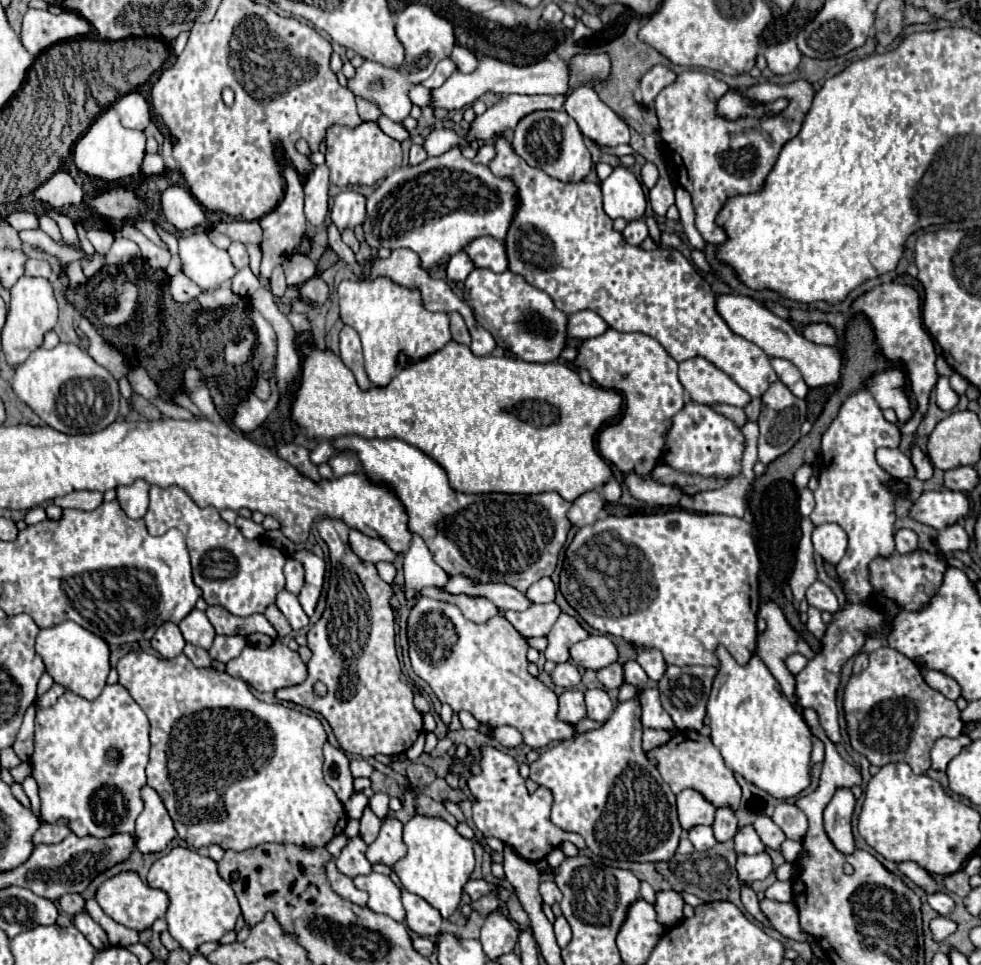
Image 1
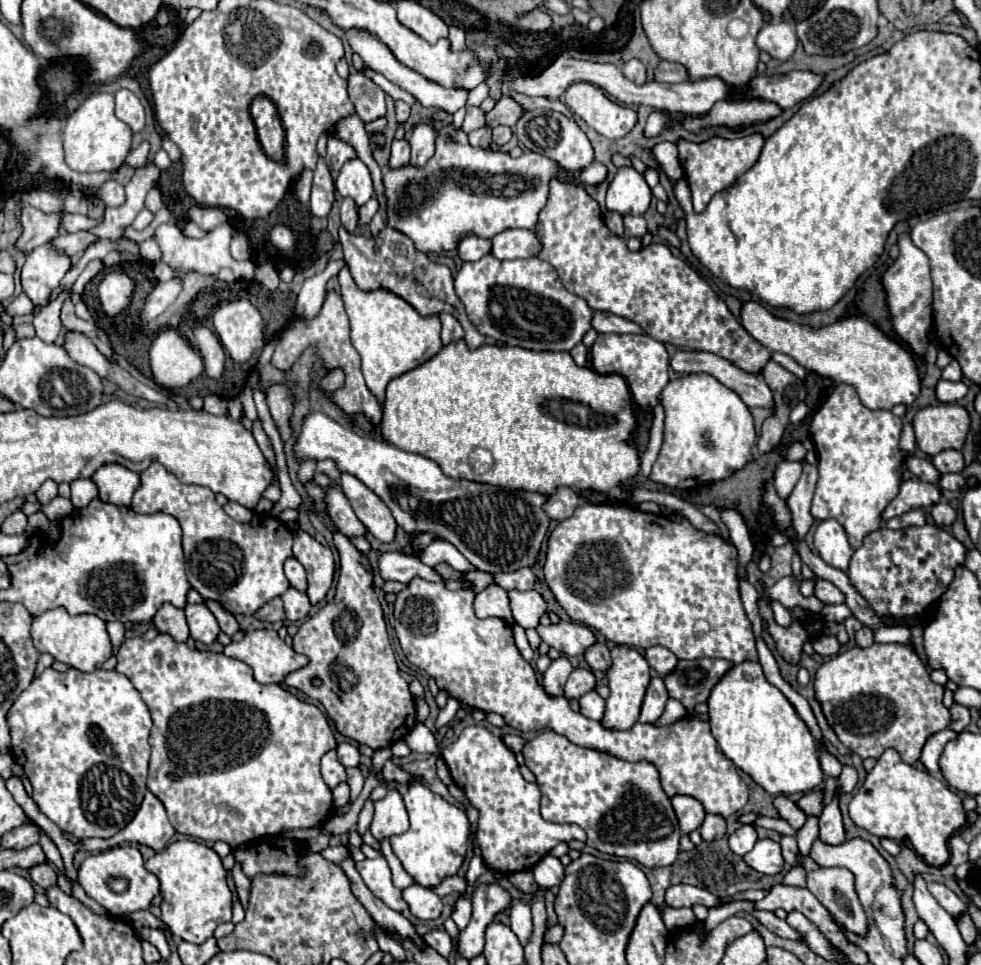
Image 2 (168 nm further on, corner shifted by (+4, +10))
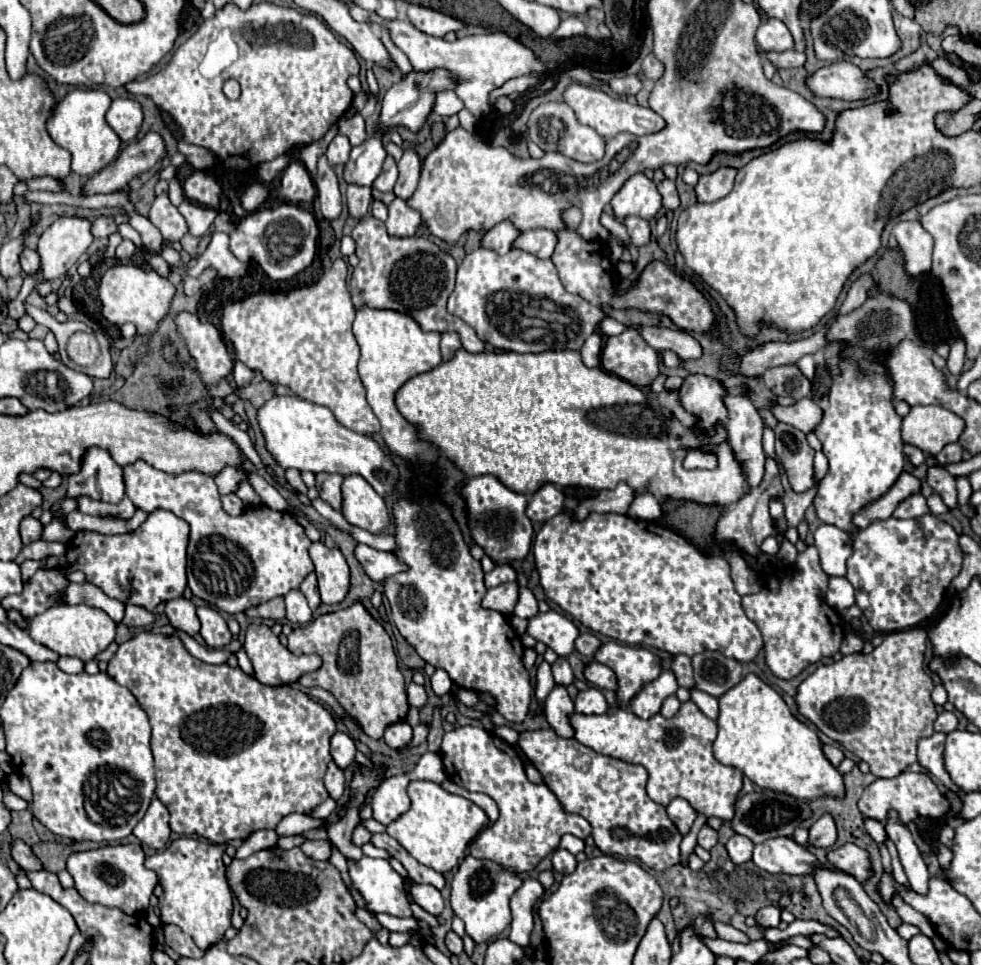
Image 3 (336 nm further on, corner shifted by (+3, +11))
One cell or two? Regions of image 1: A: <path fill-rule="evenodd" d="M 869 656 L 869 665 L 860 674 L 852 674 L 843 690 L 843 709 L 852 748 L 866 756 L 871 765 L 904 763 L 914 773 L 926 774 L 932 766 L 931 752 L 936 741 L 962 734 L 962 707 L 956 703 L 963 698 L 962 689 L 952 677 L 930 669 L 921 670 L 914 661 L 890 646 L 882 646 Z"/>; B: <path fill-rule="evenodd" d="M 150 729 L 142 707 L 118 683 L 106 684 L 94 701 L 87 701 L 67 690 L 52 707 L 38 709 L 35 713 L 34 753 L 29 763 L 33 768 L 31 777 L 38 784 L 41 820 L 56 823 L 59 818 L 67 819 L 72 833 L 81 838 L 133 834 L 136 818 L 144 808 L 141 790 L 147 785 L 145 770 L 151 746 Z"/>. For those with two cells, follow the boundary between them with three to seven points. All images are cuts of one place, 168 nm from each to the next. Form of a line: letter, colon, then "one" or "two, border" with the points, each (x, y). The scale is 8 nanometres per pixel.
A: two, border (922, 670), (923, 678), (932, 687), (955, 702)
B: one

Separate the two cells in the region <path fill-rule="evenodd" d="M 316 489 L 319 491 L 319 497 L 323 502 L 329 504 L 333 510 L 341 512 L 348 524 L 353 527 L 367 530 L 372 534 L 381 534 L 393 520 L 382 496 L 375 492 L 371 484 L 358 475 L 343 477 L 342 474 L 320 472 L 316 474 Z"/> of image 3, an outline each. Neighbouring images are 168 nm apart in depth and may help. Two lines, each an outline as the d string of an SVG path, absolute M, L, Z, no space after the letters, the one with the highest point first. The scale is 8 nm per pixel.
M320 472L316 474L316 489L319 491L319 497L323 502L329 504L333 510L342 511L343 495L342 483L344 477L342 474Z
M362 476L344 477L341 490L343 495L341 513L353 527L378 535L393 520L384 498L379 496Z

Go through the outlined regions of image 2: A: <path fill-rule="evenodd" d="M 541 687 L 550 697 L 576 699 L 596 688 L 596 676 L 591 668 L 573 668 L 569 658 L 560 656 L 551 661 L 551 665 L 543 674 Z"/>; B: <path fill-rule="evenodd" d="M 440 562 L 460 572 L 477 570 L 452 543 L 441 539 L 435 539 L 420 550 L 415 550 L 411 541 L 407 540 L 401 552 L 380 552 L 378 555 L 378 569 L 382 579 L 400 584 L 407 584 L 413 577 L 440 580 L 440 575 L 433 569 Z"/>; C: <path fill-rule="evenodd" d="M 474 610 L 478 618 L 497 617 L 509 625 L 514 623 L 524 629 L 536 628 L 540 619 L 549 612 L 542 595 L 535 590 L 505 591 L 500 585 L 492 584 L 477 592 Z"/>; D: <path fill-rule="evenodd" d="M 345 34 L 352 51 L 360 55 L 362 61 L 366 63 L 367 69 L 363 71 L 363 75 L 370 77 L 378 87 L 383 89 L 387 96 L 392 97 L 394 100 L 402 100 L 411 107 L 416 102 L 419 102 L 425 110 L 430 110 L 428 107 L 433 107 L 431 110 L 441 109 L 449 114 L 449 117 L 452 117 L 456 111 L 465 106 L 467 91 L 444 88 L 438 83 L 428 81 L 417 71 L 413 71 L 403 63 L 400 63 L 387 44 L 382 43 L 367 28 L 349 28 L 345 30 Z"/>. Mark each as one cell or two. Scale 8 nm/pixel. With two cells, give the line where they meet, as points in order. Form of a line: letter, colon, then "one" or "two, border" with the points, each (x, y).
A: two, border (573, 668), (563, 686), (565, 695)
B: two, border (400, 552), (413, 556), (433, 567)
C: two, border (508, 591), (511, 614), (515, 622)
D: two, border (367, 68), (371, 67), (389, 81), (407, 90), (417, 101)

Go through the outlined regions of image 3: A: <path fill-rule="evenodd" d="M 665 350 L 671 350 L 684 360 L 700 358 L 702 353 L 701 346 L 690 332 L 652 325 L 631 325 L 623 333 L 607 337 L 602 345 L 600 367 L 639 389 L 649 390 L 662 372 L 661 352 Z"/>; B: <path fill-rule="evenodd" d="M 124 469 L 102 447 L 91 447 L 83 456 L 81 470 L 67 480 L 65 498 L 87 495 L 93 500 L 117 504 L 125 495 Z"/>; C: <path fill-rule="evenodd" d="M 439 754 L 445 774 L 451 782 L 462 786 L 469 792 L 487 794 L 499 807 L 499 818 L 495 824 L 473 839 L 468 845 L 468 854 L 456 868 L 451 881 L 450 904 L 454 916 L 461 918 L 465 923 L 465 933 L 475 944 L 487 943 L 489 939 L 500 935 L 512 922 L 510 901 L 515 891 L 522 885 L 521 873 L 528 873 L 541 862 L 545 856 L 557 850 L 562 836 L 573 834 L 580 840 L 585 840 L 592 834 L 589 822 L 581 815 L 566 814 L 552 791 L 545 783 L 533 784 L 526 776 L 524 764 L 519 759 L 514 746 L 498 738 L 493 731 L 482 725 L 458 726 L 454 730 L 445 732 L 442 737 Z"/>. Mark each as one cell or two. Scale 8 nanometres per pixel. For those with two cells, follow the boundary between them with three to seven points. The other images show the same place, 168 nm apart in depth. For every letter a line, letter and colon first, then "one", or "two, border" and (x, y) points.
A: two, border (637, 326), (638, 333), (660, 352)
B: one
C: two, border (468, 853), (481, 859), (491, 859), (504, 868), (515, 871), (518, 874)

